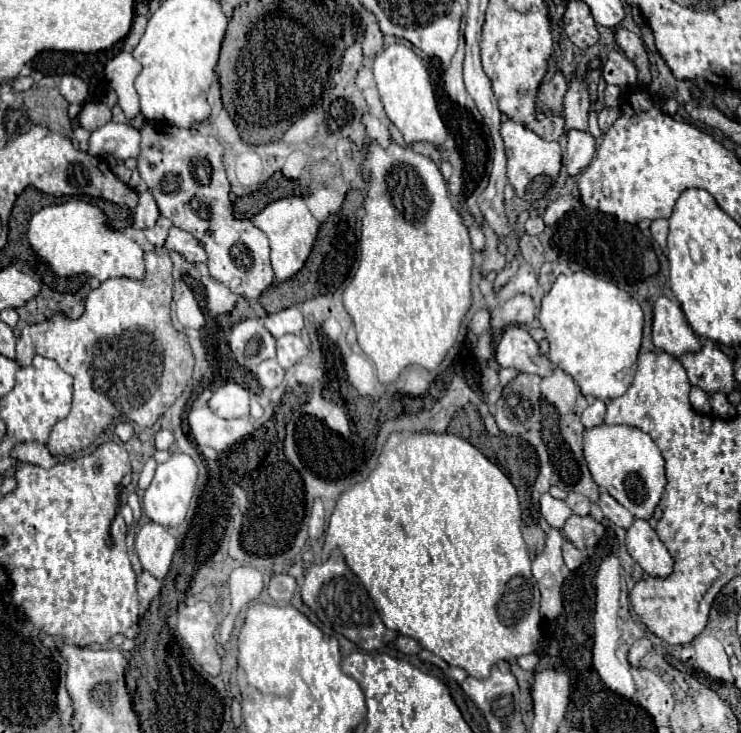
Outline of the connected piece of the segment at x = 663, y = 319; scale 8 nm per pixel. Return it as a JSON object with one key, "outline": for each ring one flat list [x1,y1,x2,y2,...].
{"outline":[[659,297,653,307,653,345,669,355,681,357,685,353,697,353,701,339,689,327,677,301]]}

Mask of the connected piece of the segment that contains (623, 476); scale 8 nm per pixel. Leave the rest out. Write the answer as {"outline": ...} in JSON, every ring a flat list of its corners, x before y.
{"outline":[[599,425,583,433,583,453,599,487,607,489,615,501,621,501,633,517,653,517,653,511,665,493,667,477,665,459,647,433,627,425]]}

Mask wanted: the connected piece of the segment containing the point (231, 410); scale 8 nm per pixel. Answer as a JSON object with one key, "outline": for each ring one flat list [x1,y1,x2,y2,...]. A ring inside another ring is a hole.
{"outline":[[227,383,213,393,209,407,219,417,233,419,249,415,249,403,251,403,251,393,247,389,243,389,237,383]]}

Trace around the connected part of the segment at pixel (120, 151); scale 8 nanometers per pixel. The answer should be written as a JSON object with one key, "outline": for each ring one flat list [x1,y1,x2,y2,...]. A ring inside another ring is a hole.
{"outline":[[109,121,89,135,87,153,93,157,113,155,119,159,135,159,141,153,141,133,127,123]]}

